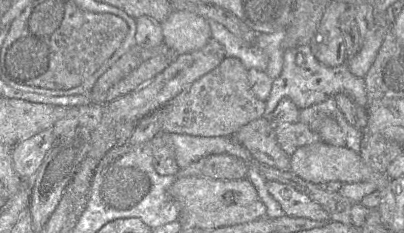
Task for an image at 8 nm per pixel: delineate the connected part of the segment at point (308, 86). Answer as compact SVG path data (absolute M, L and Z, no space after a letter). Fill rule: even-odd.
M309 45L298 46L283 51L283 66L280 75L272 80L272 88L266 101L264 101L263 118L275 109L281 99L290 99L300 110L314 104L323 102L329 97L343 93L350 96L358 105L367 109L368 100L364 78L354 76L348 66L341 64L335 67L327 67L319 63L313 56ZM298 53L304 56L304 64L298 66L295 57Z

